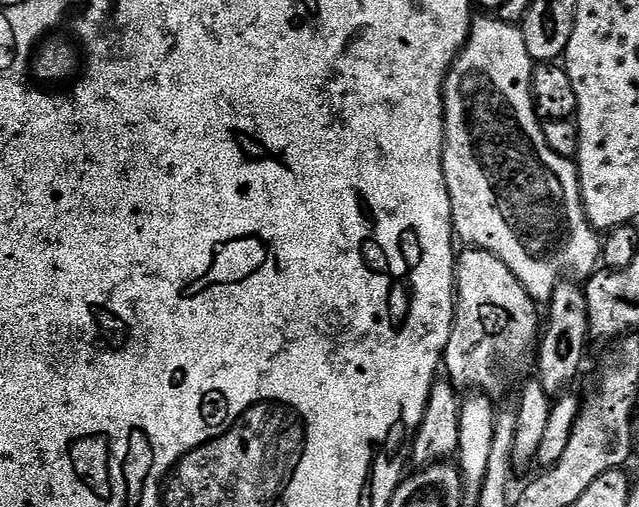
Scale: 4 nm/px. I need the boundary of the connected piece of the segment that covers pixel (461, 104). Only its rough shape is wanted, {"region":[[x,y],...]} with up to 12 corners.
{"region":[[516,25],[443,82],[451,227],[532,300],[601,260]]}

